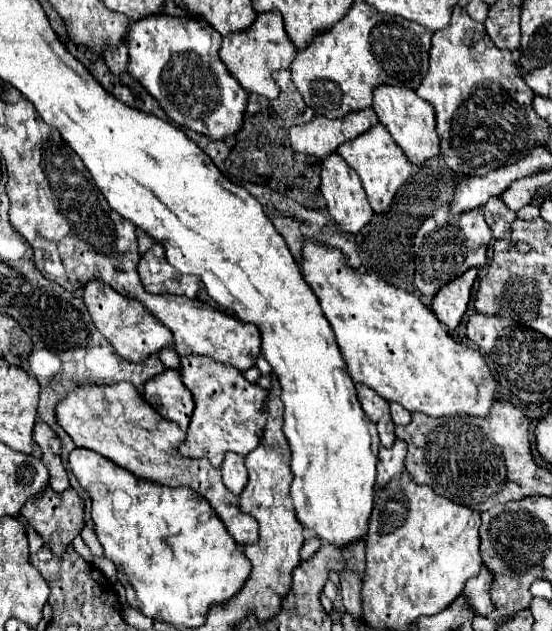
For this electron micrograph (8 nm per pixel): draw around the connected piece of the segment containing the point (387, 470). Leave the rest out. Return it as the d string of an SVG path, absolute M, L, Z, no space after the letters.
M399 439L395 441L395 445L391 449L385 449L385 447L379 449L377 481L375 481L375 485L379 489L383 489L389 483L389 479L393 479L395 475L401 475L405 471L405 455L407 455L407 447Z

